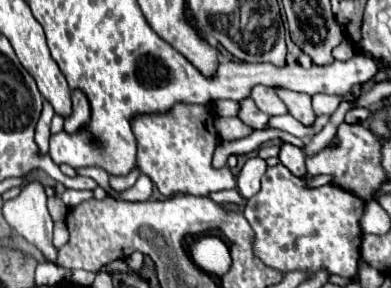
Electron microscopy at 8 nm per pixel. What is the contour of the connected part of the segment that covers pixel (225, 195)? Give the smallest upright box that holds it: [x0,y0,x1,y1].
[210,189,244,205]

